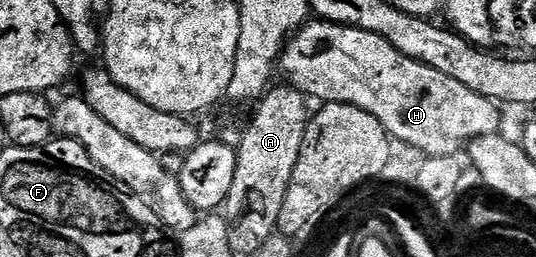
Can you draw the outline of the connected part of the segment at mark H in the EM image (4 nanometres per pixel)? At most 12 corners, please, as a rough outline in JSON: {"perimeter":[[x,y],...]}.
{"perimeter":[[309,20],[278,66],[397,143],[455,158],[497,103],[362,28]]}

